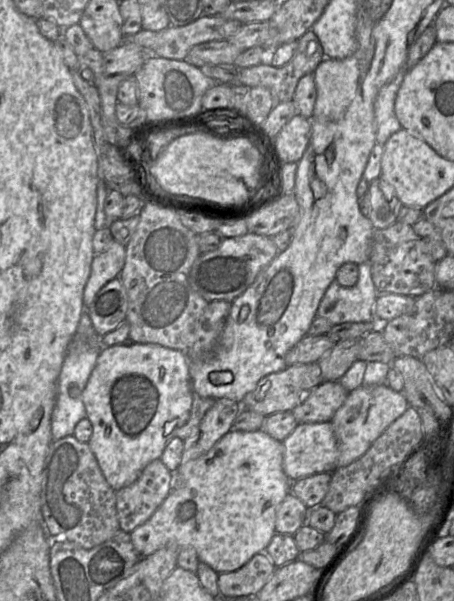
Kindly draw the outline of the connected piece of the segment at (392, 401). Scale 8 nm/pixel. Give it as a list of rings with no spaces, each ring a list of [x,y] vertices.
[[[387,383],[361,386],[351,392],[331,420],[338,441],[337,468],[345,467],[362,457],[383,432],[409,407],[403,392],[391,389]]]

